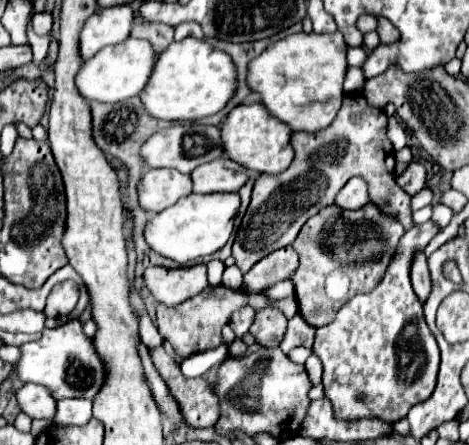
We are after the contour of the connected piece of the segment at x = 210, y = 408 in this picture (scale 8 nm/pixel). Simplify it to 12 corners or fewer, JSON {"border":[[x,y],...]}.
{"border":[[162,345],[150,350],[188,428],[218,420],[204,378],[184,378]]}

